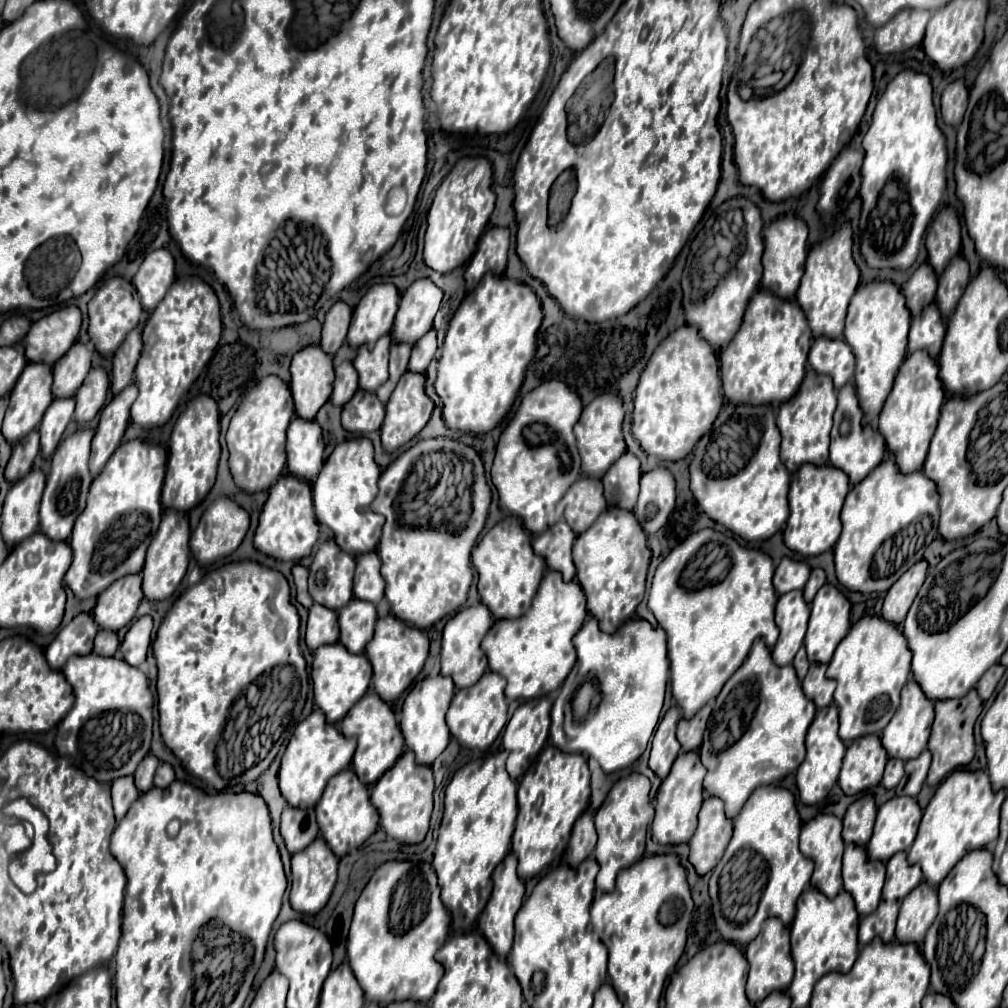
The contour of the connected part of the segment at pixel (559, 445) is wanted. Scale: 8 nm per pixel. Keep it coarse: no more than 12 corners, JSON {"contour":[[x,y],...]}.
{"contour":[[526,393],[500,433],[500,505],[538,535],[580,477],[580,397]]}

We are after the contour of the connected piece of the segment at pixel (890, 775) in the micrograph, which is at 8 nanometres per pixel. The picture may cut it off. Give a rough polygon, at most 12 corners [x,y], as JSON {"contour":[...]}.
{"contour":[[888,759],[882,785],[894,789],[904,775],[900,759]]}

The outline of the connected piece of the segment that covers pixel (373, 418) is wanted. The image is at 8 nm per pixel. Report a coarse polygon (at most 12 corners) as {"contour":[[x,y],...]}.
{"contour":[[358,389],[342,407],[350,433],[378,431],[384,403]]}

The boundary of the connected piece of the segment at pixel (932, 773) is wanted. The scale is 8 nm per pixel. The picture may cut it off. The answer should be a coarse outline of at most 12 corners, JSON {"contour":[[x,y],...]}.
{"contour":[[978,691],[934,703],[928,785],[976,753]]}

